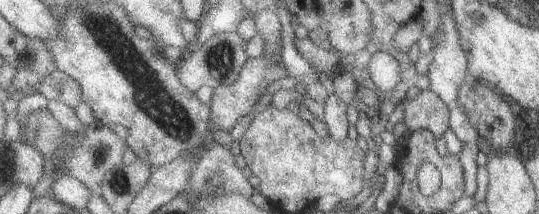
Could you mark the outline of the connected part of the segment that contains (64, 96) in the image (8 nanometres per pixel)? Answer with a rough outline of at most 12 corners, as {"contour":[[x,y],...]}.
{"contour":[[58,70],[42,78],[38,92],[74,108],[81,84]]}

